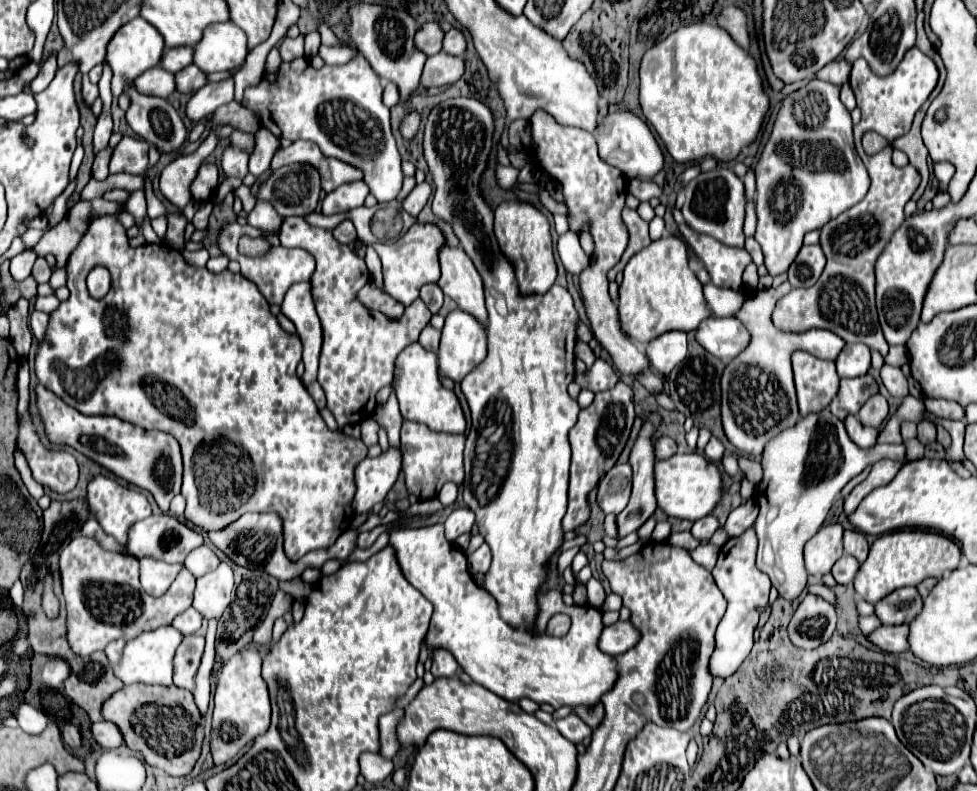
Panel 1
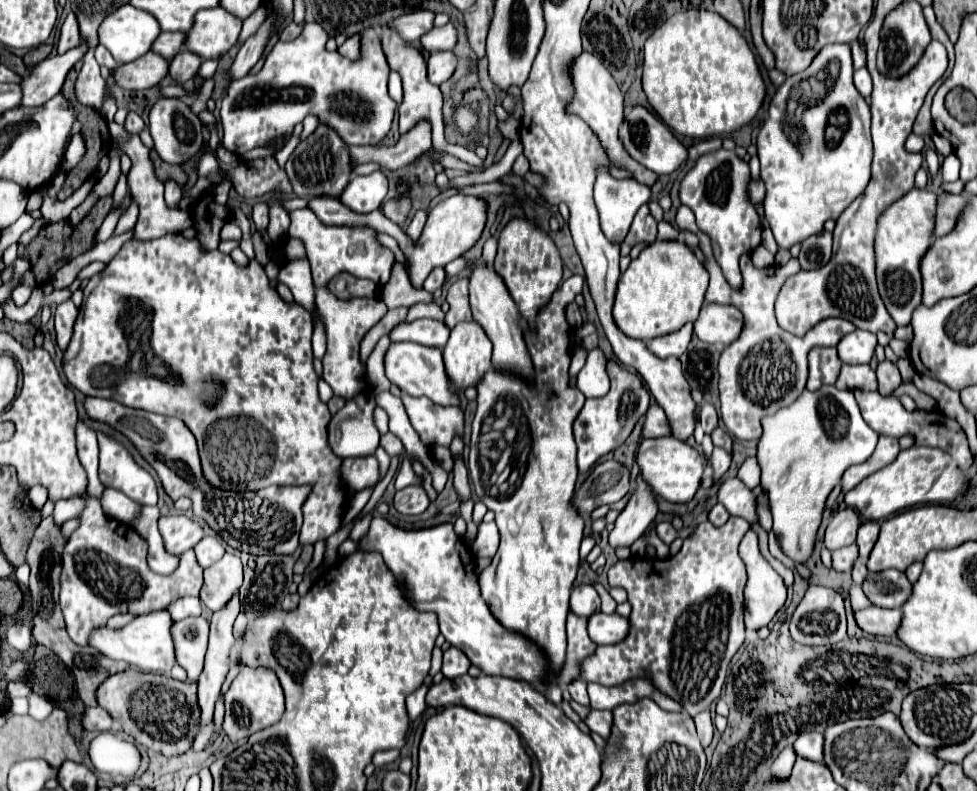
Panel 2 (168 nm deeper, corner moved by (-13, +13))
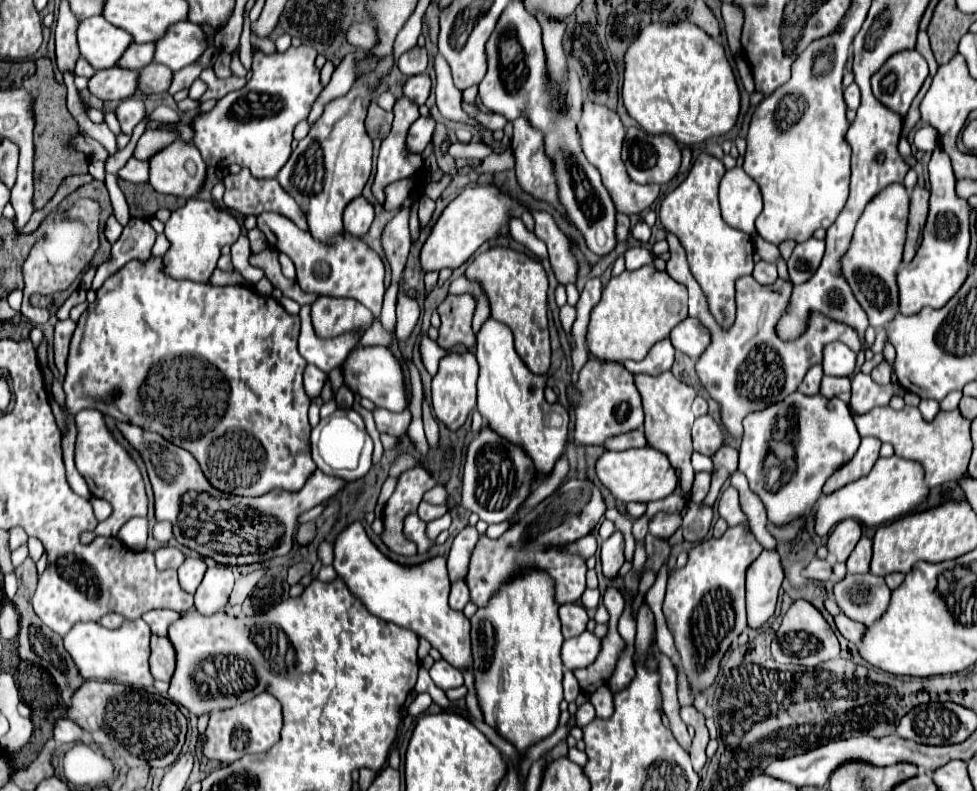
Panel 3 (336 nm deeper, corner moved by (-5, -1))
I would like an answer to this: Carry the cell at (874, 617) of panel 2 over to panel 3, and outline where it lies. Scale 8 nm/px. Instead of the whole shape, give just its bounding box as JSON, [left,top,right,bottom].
[834,613,866,643]

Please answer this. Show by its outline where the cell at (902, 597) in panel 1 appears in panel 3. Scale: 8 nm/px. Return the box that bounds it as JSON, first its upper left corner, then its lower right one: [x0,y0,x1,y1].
[834,573,890,627]

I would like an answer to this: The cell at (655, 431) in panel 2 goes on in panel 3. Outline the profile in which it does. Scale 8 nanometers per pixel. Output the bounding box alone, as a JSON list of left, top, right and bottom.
[604,429,646,451]

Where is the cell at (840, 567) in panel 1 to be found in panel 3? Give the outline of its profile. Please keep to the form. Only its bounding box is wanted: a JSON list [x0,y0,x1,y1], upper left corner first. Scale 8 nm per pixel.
[804,557,832,581]

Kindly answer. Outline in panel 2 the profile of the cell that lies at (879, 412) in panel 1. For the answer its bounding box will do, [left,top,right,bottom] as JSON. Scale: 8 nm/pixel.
[876,359,902,397]

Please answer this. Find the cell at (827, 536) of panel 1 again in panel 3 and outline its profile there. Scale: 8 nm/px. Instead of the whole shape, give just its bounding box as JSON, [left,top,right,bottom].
[828,519,862,561]

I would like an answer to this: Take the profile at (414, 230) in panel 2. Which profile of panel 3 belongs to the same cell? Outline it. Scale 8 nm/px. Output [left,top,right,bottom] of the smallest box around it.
[396,293,420,341]

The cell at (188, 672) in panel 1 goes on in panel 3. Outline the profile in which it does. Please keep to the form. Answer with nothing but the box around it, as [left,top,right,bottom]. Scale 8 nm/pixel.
[150,637,174,681]

